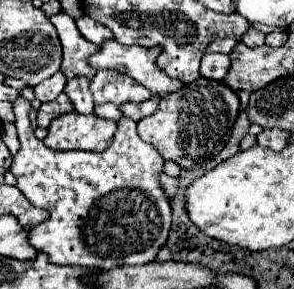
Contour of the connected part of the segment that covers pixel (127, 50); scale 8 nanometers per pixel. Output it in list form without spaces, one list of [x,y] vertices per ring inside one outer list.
[[[107,41],[101,45],[99,53],[91,57],[91,65],[97,69],[119,69],[131,79],[145,85],[151,93],[169,95],[183,87],[179,79],[171,79],[155,65],[155,49],[143,49],[135,45],[119,45],[117,41]]]

